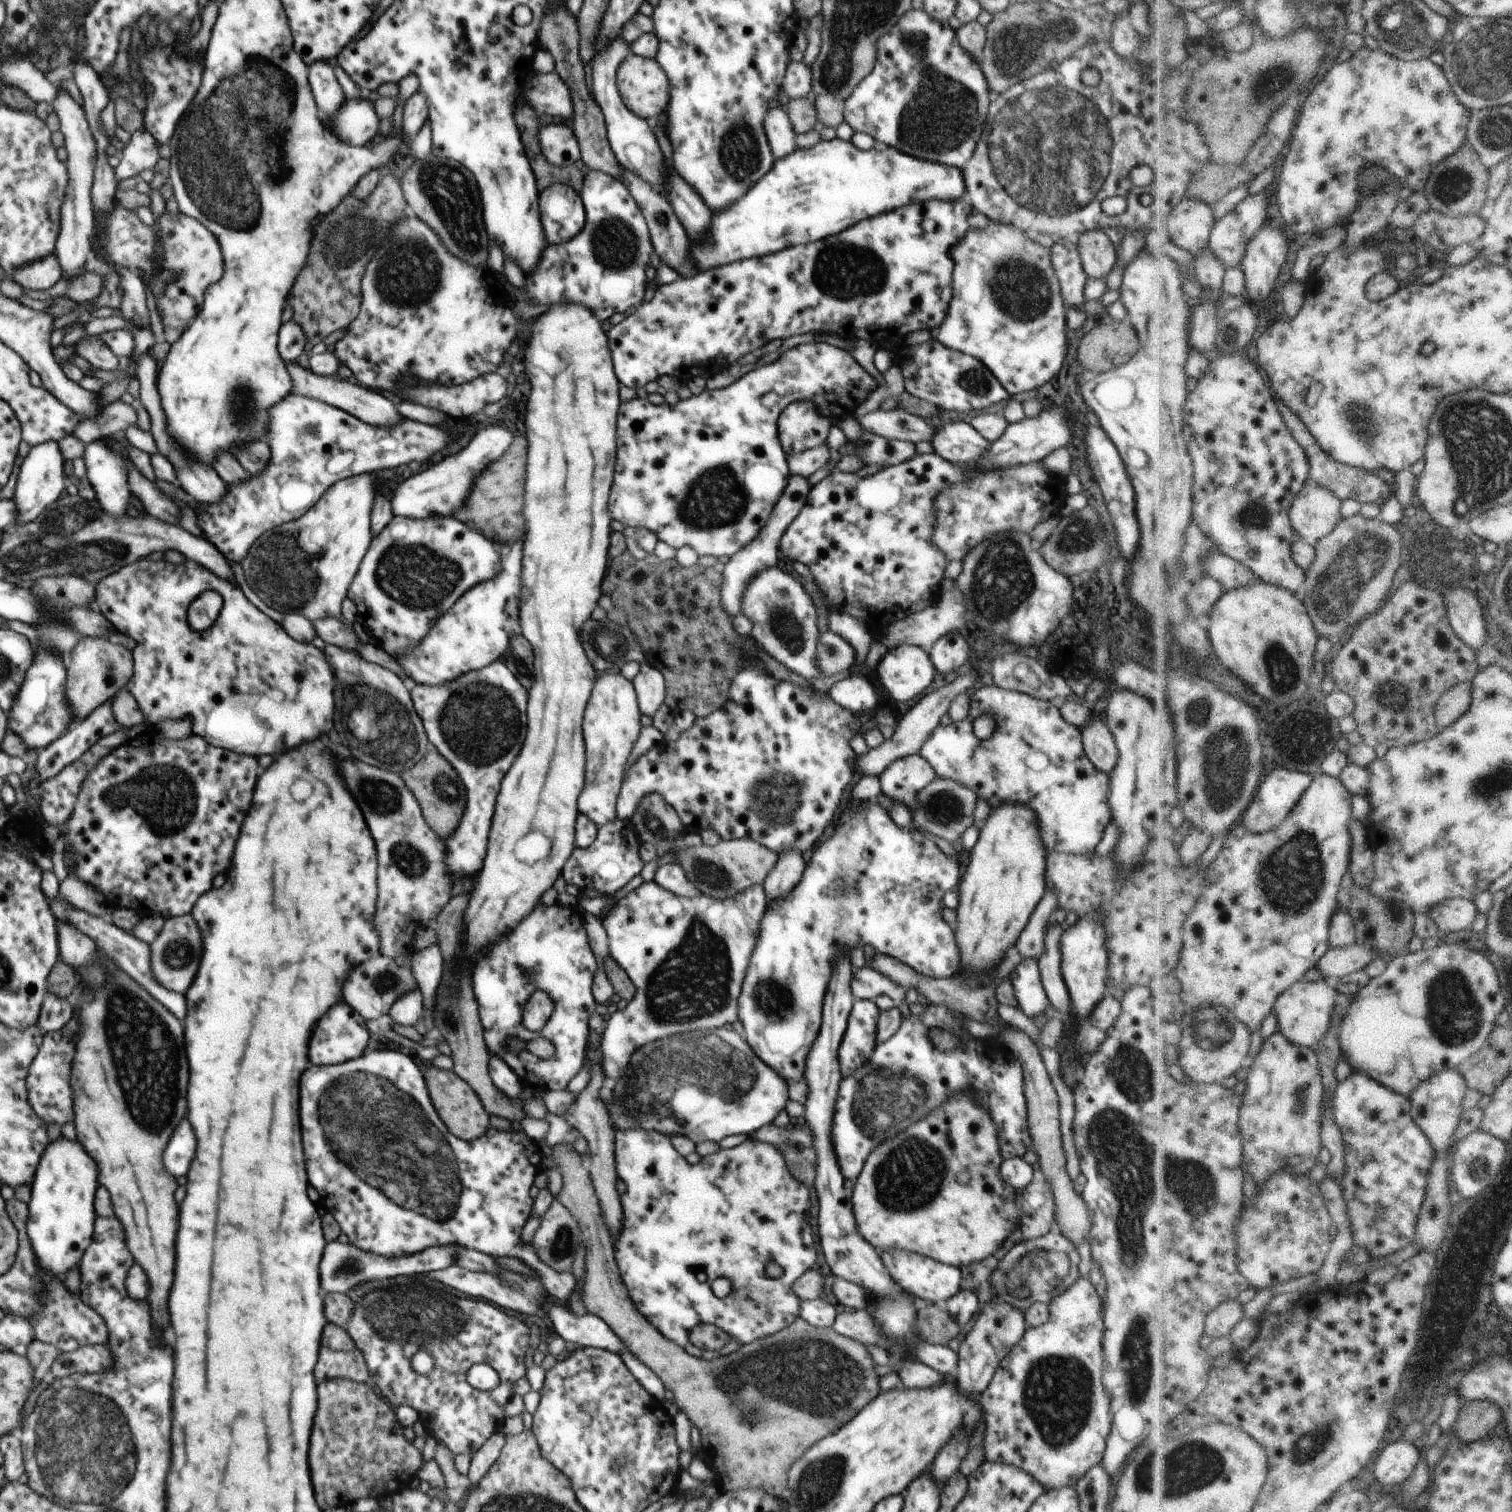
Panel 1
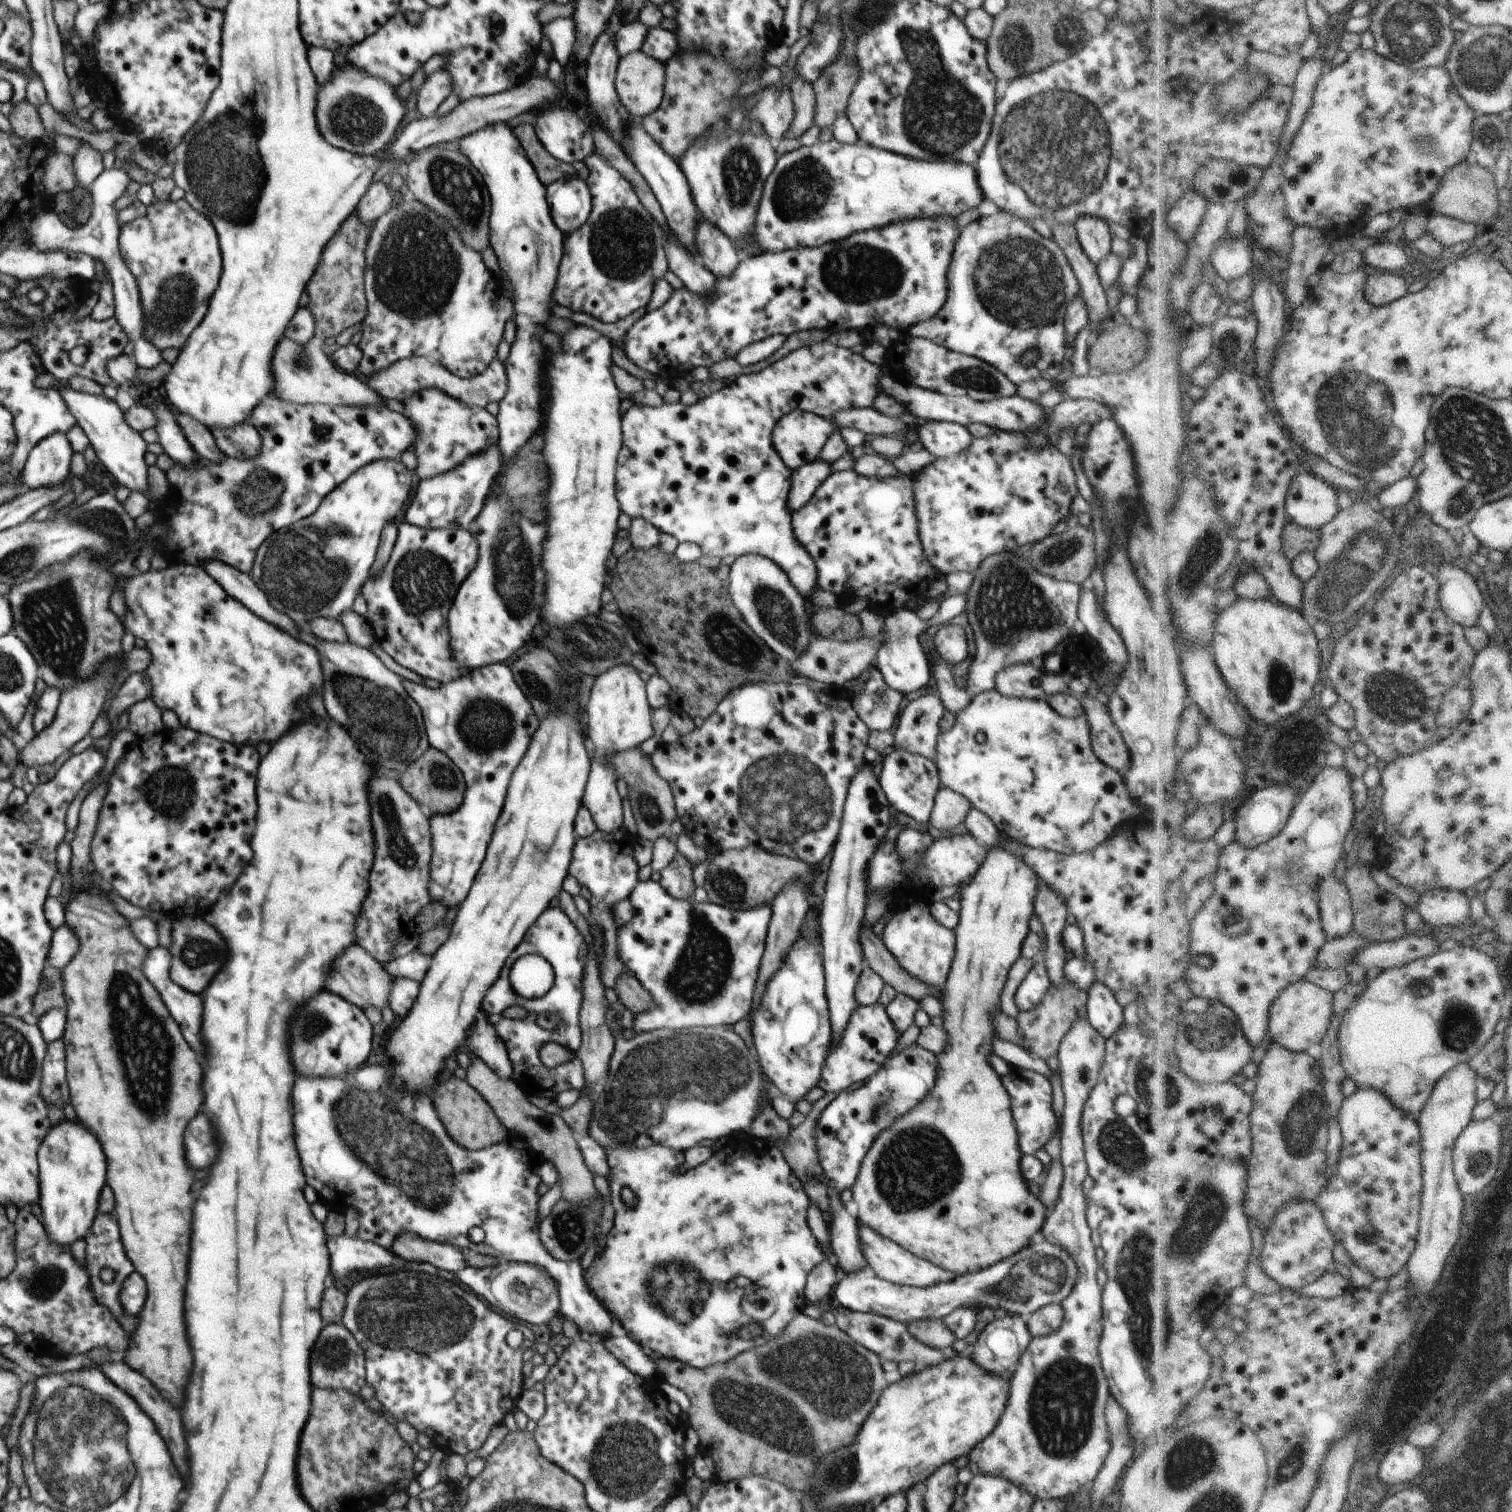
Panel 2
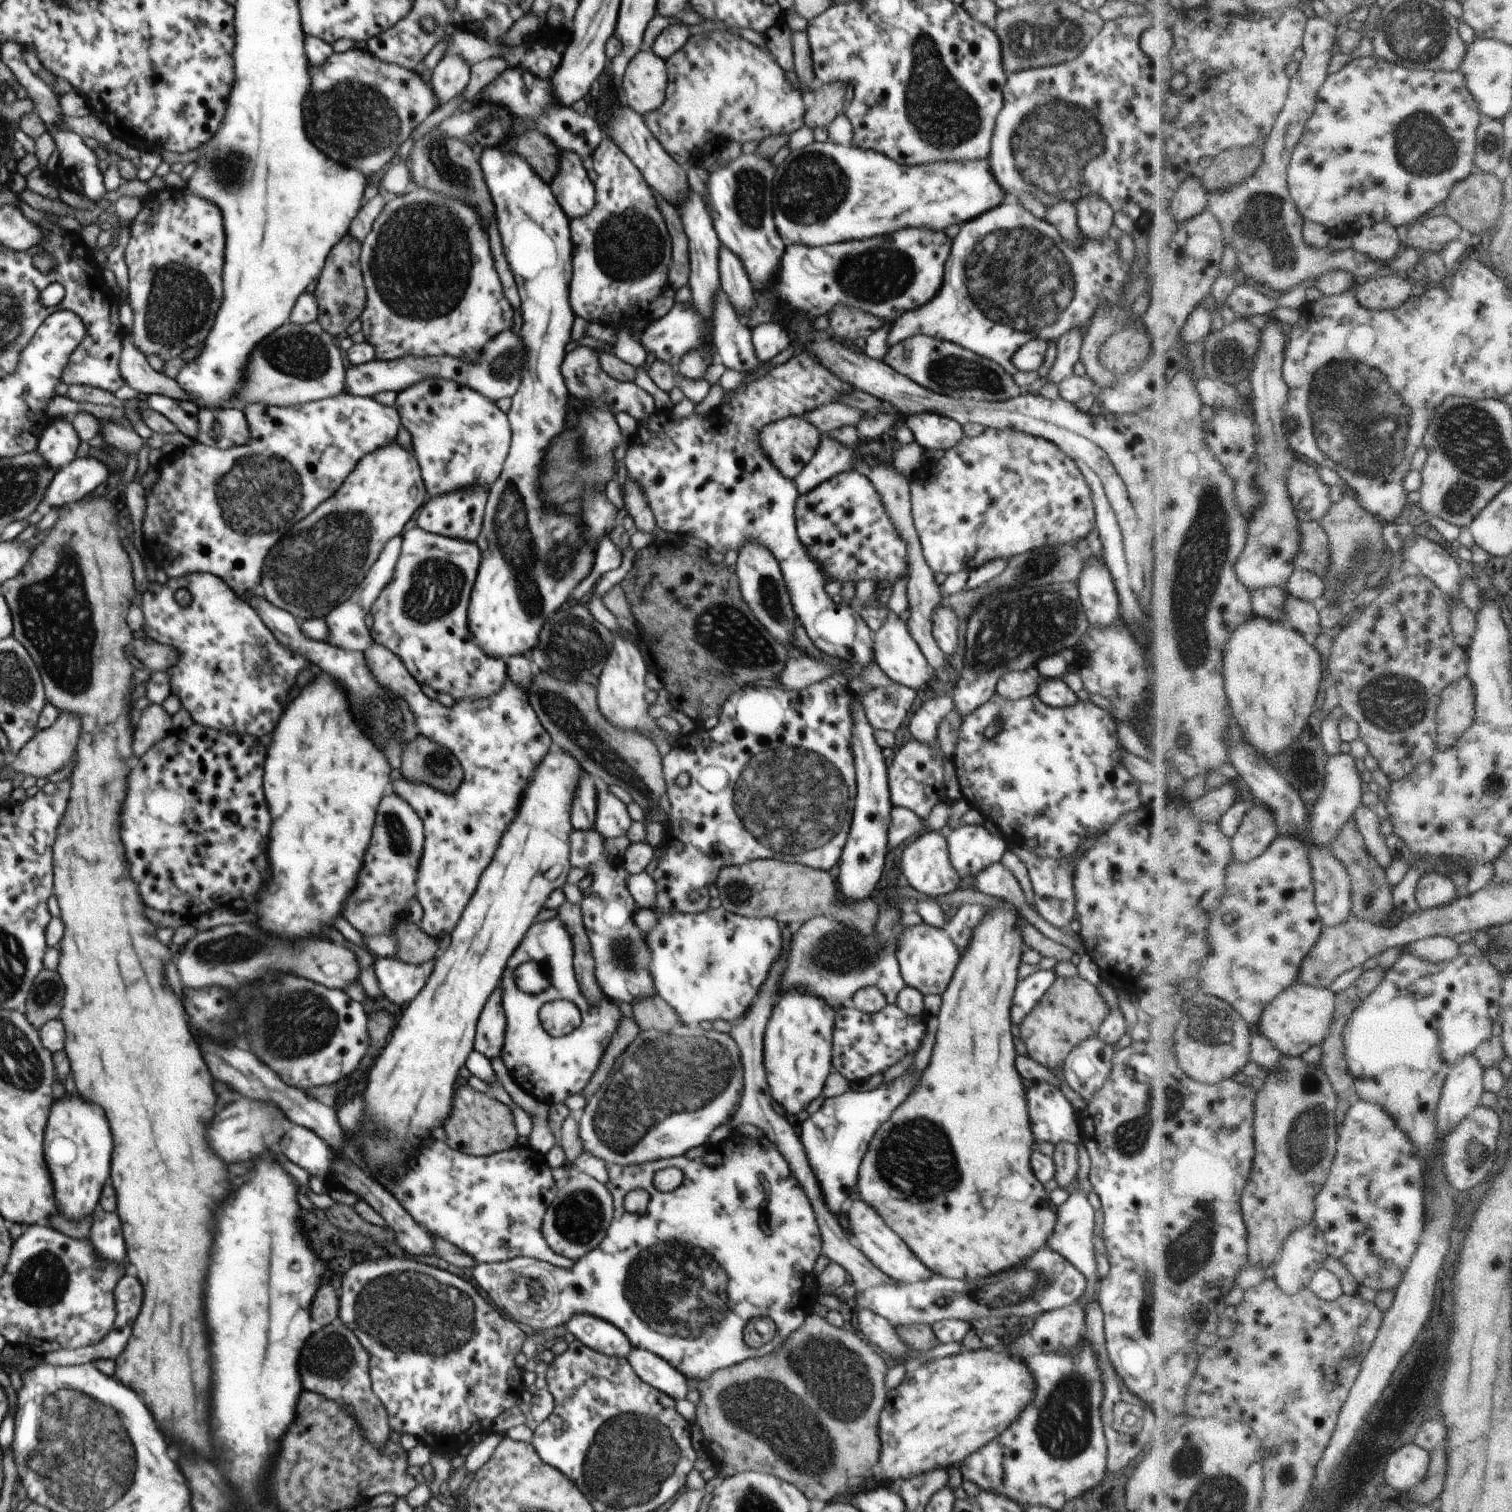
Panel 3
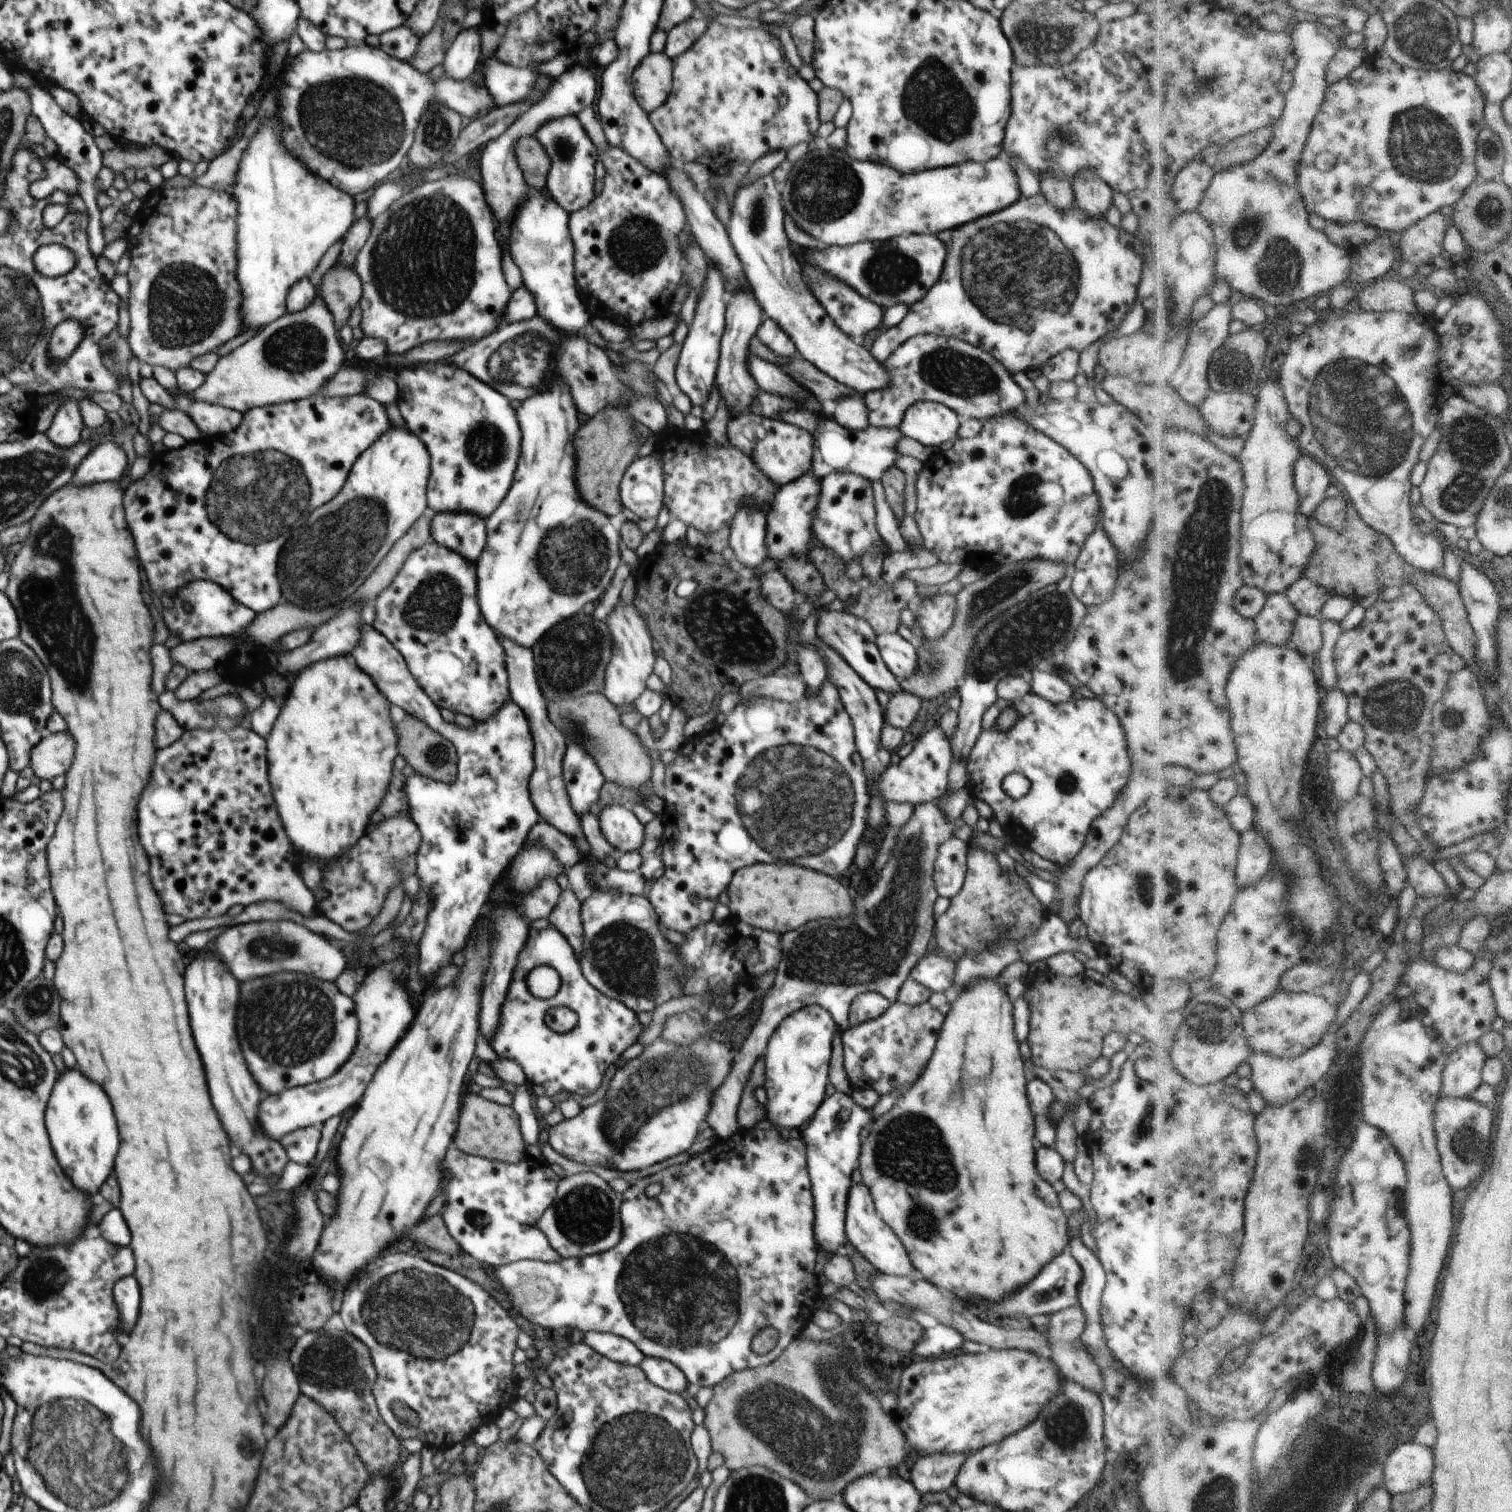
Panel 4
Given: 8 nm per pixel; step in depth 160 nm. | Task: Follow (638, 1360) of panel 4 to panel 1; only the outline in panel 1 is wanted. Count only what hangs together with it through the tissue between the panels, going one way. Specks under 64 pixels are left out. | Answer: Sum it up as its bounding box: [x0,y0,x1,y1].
[300,1050,578,1305]

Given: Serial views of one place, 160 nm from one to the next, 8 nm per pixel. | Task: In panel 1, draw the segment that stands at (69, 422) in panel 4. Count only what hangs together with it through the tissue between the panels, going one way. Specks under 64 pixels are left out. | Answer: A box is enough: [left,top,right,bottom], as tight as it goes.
[12,441,68,523]

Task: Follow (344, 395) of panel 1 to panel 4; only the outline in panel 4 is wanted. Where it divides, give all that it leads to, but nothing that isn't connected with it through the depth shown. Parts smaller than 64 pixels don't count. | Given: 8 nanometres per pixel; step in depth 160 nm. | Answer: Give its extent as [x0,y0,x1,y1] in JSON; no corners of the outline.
[171,287,349,414]

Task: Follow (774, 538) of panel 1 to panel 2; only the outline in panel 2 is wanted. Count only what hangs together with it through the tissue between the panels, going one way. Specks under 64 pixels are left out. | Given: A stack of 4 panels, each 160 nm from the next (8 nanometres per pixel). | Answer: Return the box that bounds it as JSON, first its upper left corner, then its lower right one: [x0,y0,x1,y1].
[787,458,833,514]

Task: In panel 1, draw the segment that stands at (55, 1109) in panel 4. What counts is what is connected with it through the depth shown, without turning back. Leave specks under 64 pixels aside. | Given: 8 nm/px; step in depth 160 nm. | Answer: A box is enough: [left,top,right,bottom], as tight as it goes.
[27,1136,98,1280]

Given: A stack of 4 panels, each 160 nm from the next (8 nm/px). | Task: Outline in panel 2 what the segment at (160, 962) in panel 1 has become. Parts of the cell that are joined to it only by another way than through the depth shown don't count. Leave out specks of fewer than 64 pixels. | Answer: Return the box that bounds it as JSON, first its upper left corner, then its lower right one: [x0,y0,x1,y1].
[168,916,228,994]

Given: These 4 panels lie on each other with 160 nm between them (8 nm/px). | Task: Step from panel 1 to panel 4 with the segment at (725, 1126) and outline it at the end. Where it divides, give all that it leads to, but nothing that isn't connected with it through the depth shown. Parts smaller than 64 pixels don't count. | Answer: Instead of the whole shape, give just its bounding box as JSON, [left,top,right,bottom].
[548,1032,733,1172]

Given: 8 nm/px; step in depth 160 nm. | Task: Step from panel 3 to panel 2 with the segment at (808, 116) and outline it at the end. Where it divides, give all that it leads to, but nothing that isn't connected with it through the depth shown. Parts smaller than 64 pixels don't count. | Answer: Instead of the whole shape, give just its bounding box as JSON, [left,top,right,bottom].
[812,56,859,128]

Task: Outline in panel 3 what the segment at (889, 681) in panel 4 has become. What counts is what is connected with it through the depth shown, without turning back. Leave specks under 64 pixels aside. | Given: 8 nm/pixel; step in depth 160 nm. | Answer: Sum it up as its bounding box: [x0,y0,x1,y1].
[624,350,875,667]

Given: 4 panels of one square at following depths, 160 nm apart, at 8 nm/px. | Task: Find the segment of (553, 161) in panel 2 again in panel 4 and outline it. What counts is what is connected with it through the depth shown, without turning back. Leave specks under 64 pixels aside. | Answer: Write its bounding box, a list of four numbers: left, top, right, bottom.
[515,136,551,191]

